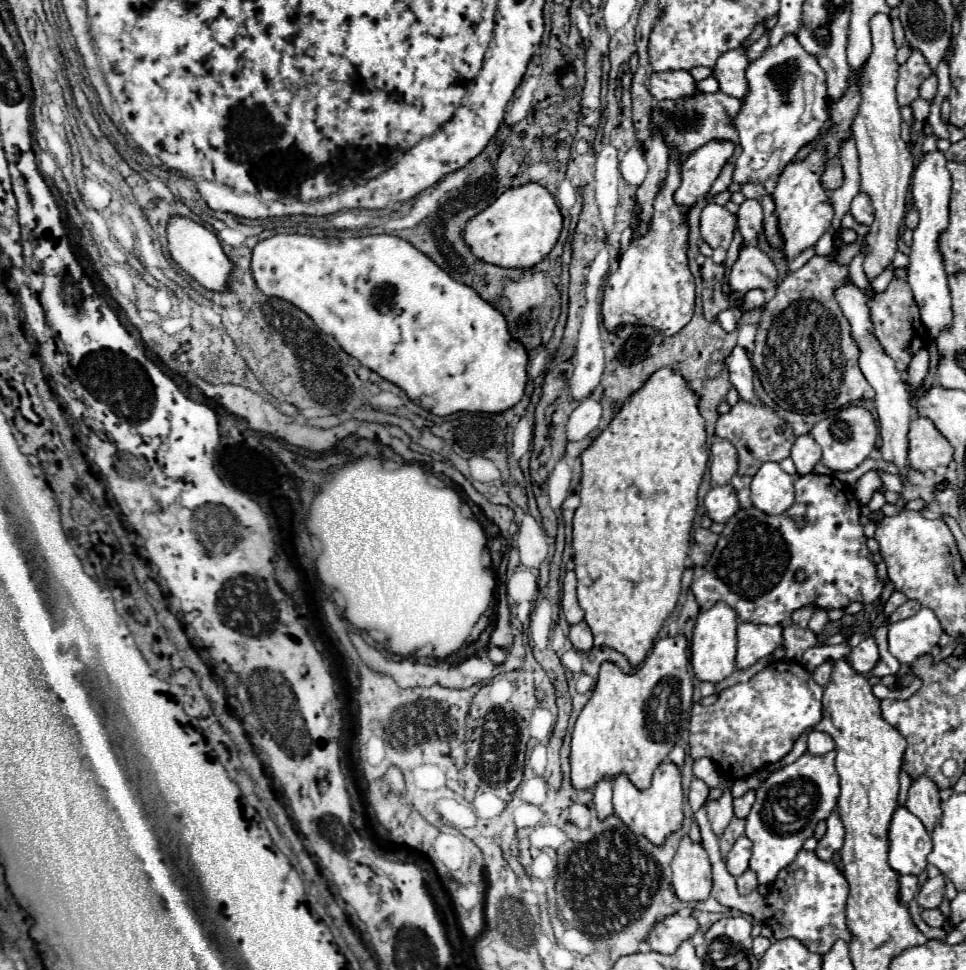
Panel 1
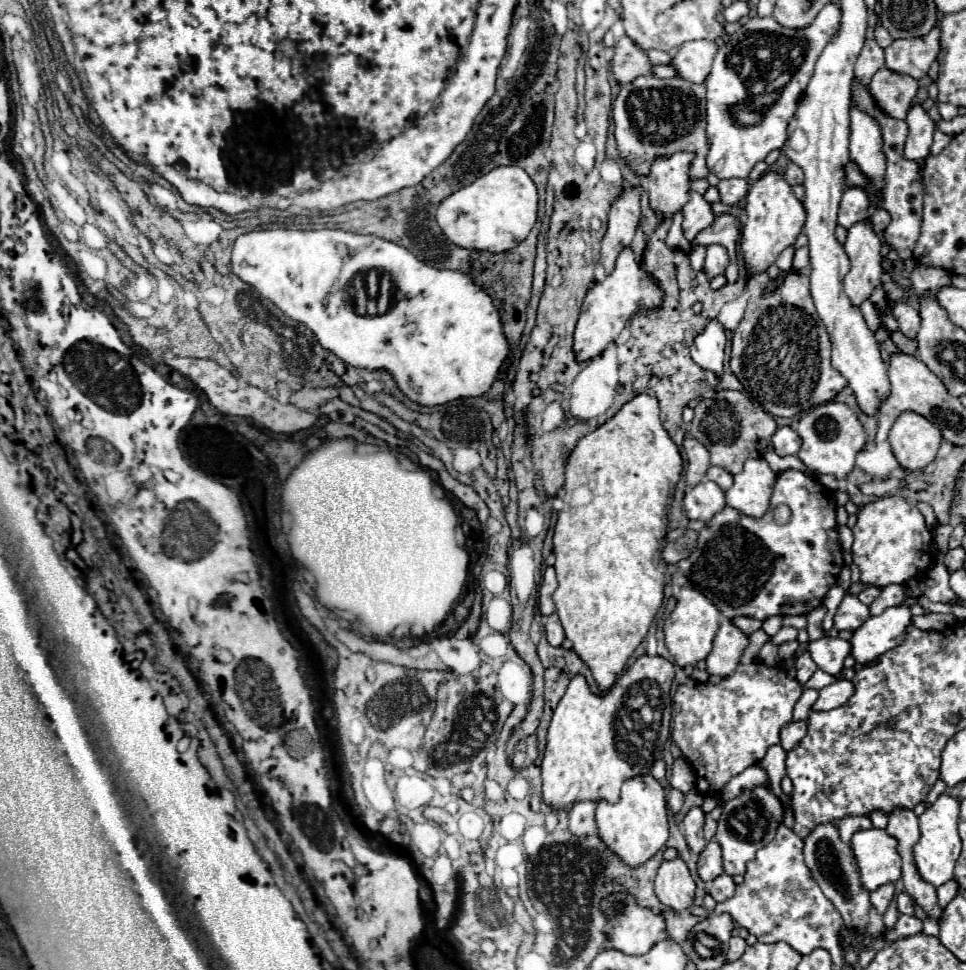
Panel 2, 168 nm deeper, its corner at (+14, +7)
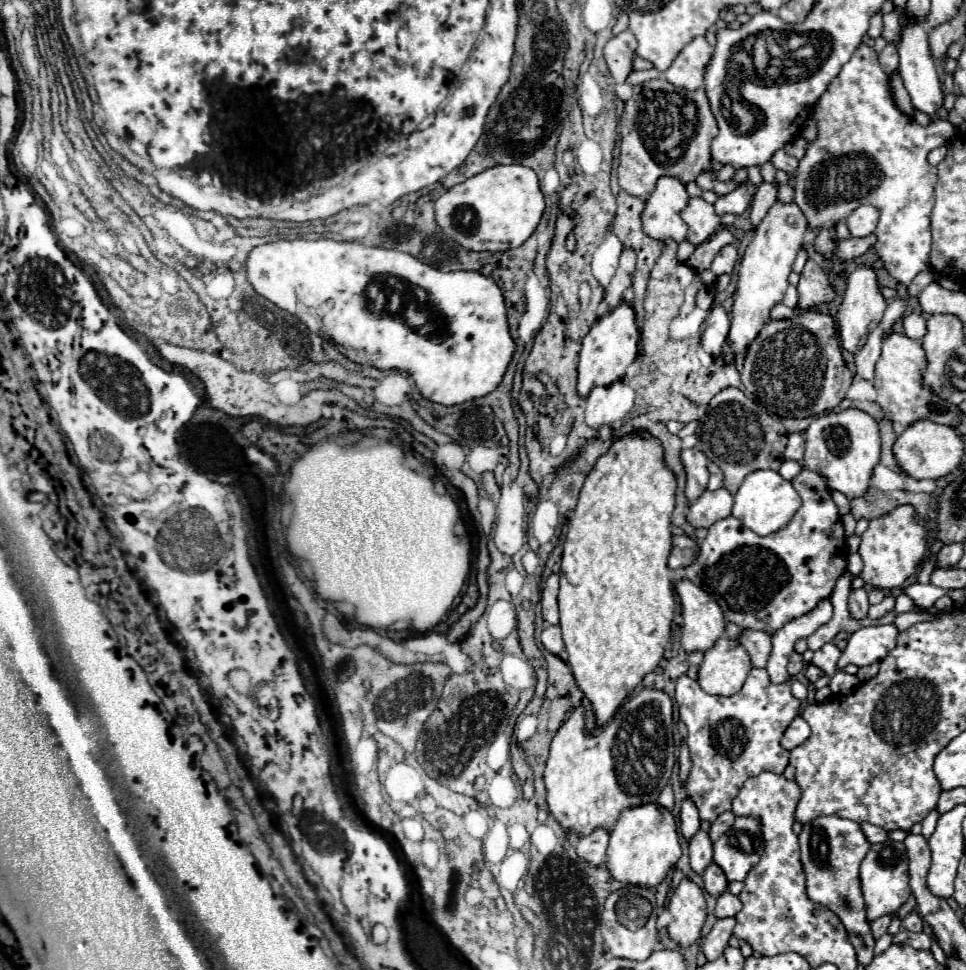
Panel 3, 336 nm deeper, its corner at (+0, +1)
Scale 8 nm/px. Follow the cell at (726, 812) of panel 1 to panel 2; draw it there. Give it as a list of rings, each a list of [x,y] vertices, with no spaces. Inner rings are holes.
[[[700,806],[690,808],[690,812],[684,818],[684,836],[688,840],[688,846],[692,852],[700,854],[706,846],[704,834],[702,834],[702,824],[704,824],[704,810]]]

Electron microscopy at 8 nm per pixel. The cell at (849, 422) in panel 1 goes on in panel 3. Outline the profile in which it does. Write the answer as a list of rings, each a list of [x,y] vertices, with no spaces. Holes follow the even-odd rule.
[[[842,410],[830,412],[814,418],[814,422],[804,432],[806,454],[804,468],[820,474],[830,490],[842,492],[848,500],[860,498],[870,486],[870,476],[880,460],[880,434],[878,422],[862,410]]]

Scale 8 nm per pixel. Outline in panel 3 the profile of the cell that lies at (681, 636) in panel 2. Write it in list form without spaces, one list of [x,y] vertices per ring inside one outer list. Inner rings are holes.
[[[690,580],[674,584],[682,604],[682,648],[690,654],[694,650],[708,650],[724,634],[724,614],[716,600],[700,590]]]

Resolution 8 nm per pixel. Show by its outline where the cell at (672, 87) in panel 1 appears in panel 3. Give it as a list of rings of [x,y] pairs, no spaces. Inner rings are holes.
[[[630,30],[612,36],[604,46],[604,60],[608,64],[614,82],[618,84],[626,82],[626,76],[632,72],[630,60],[634,58],[634,50],[636,50],[636,38],[632,38]]]

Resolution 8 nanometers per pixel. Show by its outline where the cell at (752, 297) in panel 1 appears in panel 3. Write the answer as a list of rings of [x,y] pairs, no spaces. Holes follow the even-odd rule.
[[[722,230],[718,234],[714,234],[708,242],[704,244],[698,244],[694,254],[688,258],[688,266],[696,272],[702,272],[702,270],[708,270],[710,264],[712,264],[712,258],[720,252],[722,246],[726,246],[728,242],[734,242],[734,234],[730,230]]]

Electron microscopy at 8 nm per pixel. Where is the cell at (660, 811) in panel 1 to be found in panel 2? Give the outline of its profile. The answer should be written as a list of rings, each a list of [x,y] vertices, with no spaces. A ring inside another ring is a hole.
[[[638,774],[622,784],[622,796],[616,804],[598,800],[596,824],[606,846],[622,856],[626,864],[642,864],[654,856],[668,840],[668,808],[666,808],[664,786],[652,774]]]

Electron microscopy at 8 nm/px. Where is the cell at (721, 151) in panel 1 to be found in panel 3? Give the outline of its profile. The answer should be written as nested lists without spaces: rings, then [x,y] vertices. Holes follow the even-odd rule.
[[[660,178],[654,192],[646,198],[646,208],[642,212],[644,234],[660,242],[666,242],[666,238],[682,242],[688,226],[684,226],[680,210],[684,210],[686,204],[686,186],[676,178]]]

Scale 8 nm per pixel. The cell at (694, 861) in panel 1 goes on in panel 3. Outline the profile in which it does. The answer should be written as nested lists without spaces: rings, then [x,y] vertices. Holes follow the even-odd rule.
[[[682,880],[670,900],[670,906],[668,906],[668,912],[672,914],[672,924],[668,924],[668,936],[670,940],[674,940],[676,944],[680,944],[682,948],[690,948],[694,942],[700,940],[700,930],[704,926],[704,920],[706,920],[706,900],[704,900],[704,892],[700,886],[696,886],[694,882],[690,880]]]

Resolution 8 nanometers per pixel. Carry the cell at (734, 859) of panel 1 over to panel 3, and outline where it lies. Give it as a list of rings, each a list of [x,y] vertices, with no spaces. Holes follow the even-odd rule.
[[[710,864],[704,874],[702,874],[702,880],[704,880],[704,890],[718,898],[722,892],[726,892],[726,886],[728,886],[728,880],[724,878],[724,872],[716,866],[716,864]]]

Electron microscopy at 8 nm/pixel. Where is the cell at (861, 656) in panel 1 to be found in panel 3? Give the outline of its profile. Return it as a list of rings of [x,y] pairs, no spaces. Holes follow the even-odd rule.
[[[826,642],[820,650],[814,652],[812,664],[818,666],[824,674],[832,676],[836,672],[836,658],[840,658],[840,650],[836,648],[834,642]]]

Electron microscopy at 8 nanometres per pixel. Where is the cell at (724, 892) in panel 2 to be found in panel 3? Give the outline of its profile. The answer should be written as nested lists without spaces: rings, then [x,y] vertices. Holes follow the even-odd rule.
[[[724,892],[718,902],[716,902],[716,918],[728,918],[728,916],[736,916],[740,912],[740,898],[732,896],[730,892]]]

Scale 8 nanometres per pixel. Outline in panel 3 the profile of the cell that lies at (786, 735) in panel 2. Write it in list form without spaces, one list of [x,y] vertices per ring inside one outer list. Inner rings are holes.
[[[796,716],[796,718],[790,722],[790,726],[784,730],[780,744],[782,744],[782,748],[792,750],[792,748],[800,746],[800,744],[802,744],[802,742],[808,738],[808,734],[810,734],[808,724],[804,722],[804,718]]]

